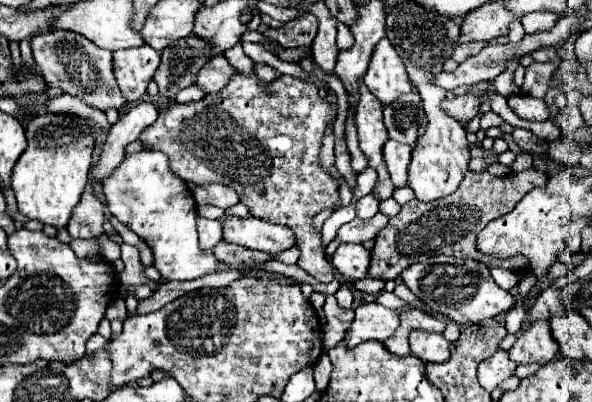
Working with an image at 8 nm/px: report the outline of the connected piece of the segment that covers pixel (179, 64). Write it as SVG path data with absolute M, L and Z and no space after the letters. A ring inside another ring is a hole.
M188 36L174 42L162 52L162 62L154 74L160 96L174 100L176 94L196 82L200 68L212 58L210 48L198 36Z

